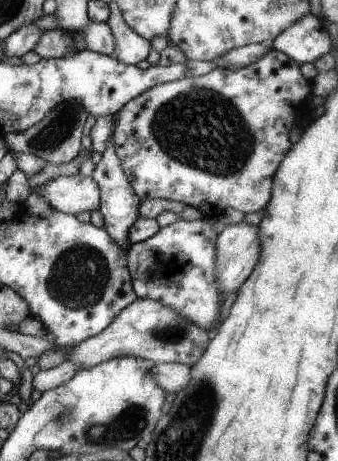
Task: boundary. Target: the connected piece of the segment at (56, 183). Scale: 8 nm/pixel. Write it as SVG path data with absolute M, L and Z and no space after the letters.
M78 173L52 178L50 182L32 188L31 192L38 192L46 204L63 214L92 213L100 206L98 184L91 177L82 177Z

